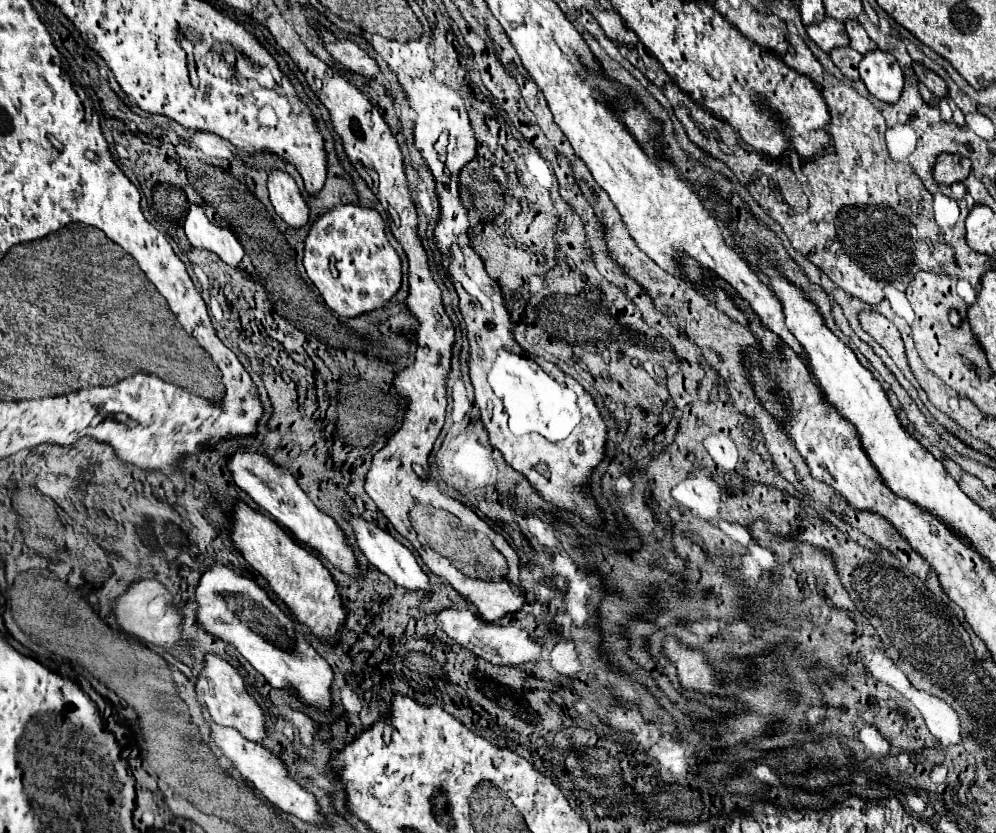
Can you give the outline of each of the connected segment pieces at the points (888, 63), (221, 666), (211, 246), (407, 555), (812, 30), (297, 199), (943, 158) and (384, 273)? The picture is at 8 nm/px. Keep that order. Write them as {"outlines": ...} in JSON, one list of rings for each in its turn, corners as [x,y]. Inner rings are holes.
{"outlines":[[[[872,50],[864,54],[858,70],[872,96],[890,104],[898,102],[904,86],[904,76],[898,60],[890,52]]],[[[212,654],[206,656],[206,666],[202,668],[202,674],[198,676],[198,682],[196,682],[196,694],[198,694],[198,700],[206,704],[208,712],[216,724],[226,726],[226,728],[232,726],[242,736],[246,736],[248,740],[258,742],[258,744],[266,738],[264,708],[256,702],[254,696],[250,696],[246,692],[242,674],[232,664],[228,664],[226,660],[212,656]]],[[[202,206],[190,208],[184,230],[194,248],[212,250],[214,254],[218,254],[218,258],[222,258],[230,266],[237,266],[245,254],[234,232],[210,224],[208,218],[204,216]]],[[[350,518],[350,524],[356,532],[356,544],[360,548],[360,552],[370,560],[370,564],[374,564],[382,574],[386,574],[394,584],[406,588],[406,590],[412,590],[412,592],[422,592],[424,596],[430,596],[432,594],[432,586],[430,586],[430,580],[428,580],[428,574],[420,568],[420,564],[416,562],[414,554],[402,546],[398,540],[394,540],[386,530],[378,528],[376,524],[372,522],[366,522],[364,518]]],[[[826,16],[822,22],[806,26],[806,32],[824,52],[830,52],[832,48],[838,48],[838,46],[848,46],[850,42],[844,22],[834,20],[830,16]]],[[[276,170],[268,178],[268,190],[270,190],[270,202],[276,214],[288,226],[306,226],[310,210],[292,176]]],[[[940,154],[934,164],[934,180],[938,184],[950,186],[962,182],[970,174],[970,160],[958,154]]],[[[357,204],[335,207],[312,224],[304,248],[304,268],[326,306],[346,318],[380,310],[402,284],[400,256],[384,234],[382,216]]]]}

